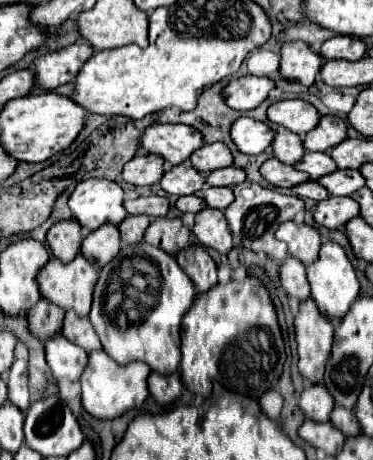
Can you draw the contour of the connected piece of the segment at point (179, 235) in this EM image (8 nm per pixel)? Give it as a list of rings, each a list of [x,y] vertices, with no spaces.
[[[157,218],[145,230],[143,240],[151,246],[161,248],[163,252],[175,256],[179,250],[189,246],[189,230],[179,218]]]

